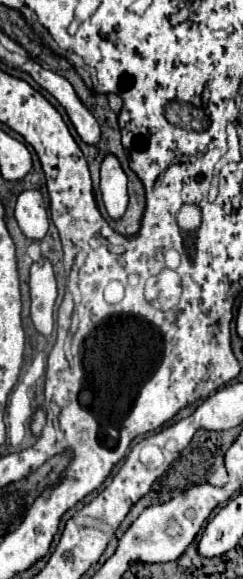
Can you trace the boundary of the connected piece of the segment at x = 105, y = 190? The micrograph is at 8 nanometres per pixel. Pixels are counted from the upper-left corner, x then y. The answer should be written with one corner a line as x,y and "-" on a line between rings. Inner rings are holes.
106,157
100,169
100,191
108,215
118,221
126,213
129,196
126,191
126,175
116,157

